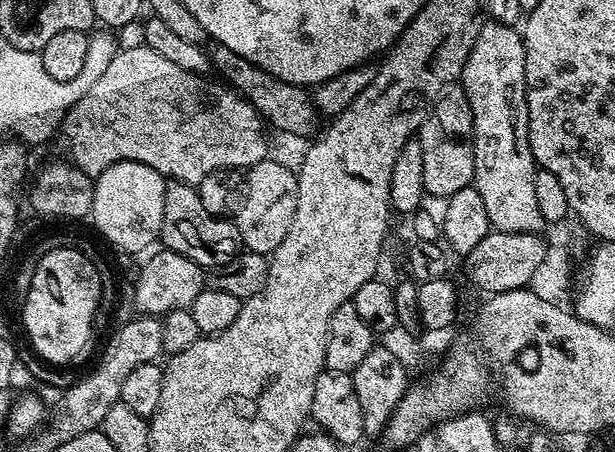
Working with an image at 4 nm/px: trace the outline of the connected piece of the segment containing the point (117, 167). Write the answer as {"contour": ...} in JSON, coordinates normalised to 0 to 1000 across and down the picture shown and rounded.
{"contour":[[[205,354],[174,369],[151,405],[145,478],[166,522],[203,558],[244,551],[260,524],[262,491],[267,487],[270,392],[234,361]]]}

